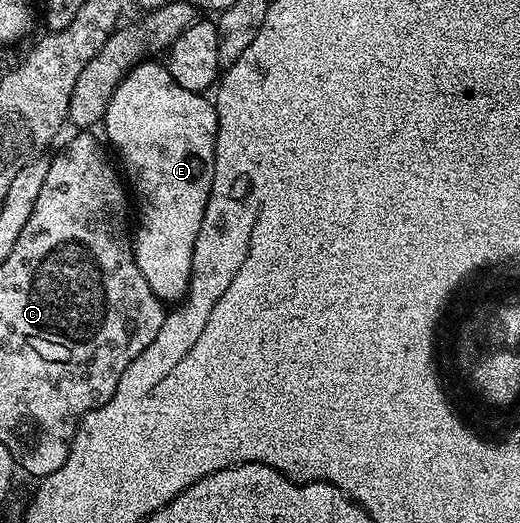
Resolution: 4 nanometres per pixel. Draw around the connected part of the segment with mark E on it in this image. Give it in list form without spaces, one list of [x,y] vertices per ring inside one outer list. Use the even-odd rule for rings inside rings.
[[[146,60],[130,70],[117,88],[114,95],[111,96],[110,106],[106,110],[105,119],[103,121],[103,129],[109,137],[108,145],[117,149],[117,154],[121,157],[123,165],[129,169],[129,174],[134,178],[133,190],[137,193],[137,202],[135,210],[141,215],[135,218],[135,237],[132,239],[134,260],[137,262],[139,270],[147,280],[147,284],[151,284],[151,290],[155,292],[157,298],[166,304],[177,304],[184,299],[189,293],[189,278],[193,270],[193,253],[195,252],[195,240],[199,236],[199,228],[203,224],[203,216],[207,212],[207,200],[211,196],[211,184],[215,176],[215,144],[217,143],[217,108],[212,101],[205,99],[204,93],[196,90],[188,90],[187,88],[179,88],[179,84],[175,84],[175,80],[171,76],[168,65],[157,63],[157,60]]]

